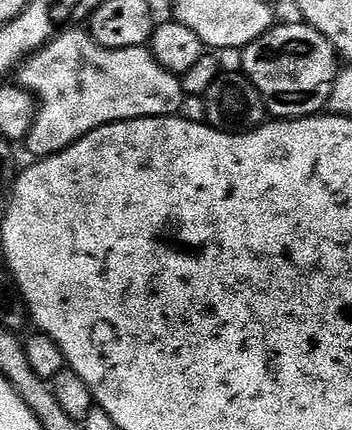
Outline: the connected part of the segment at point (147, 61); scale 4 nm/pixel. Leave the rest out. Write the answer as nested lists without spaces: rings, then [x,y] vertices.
[[[72,27],[32,54],[18,70],[18,85],[32,94],[38,106],[33,127],[26,138],[26,146],[33,158],[53,157],[76,145],[88,133],[104,125],[119,121],[133,121],[143,117],[177,116],[186,96],[181,78],[167,73],[152,57],[147,48],[107,49],[92,38],[91,32]]]

